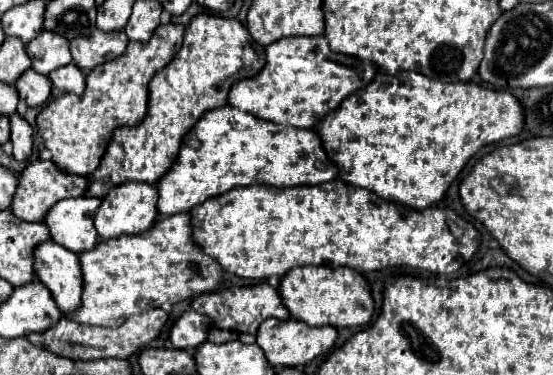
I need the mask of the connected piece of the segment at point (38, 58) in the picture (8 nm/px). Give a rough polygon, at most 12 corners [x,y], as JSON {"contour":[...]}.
{"contour":[[43,30],[27,54],[45,76],[71,64],[69,42]]}

